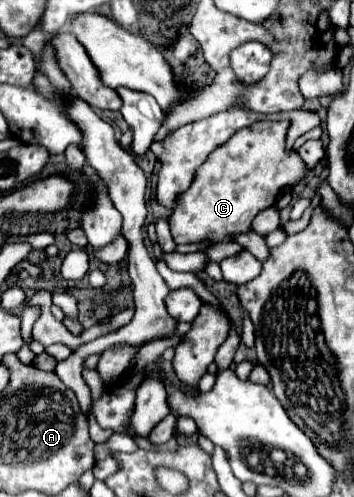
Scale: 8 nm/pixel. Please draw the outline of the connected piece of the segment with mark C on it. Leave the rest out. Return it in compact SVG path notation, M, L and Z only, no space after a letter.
M258 121L236 131L228 143L218 147L206 163L196 171L192 187L178 197L178 203L168 219L176 243L198 243L202 239L230 241L232 235L246 233L252 219L276 203L284 185L298 185L308 167L300 155L286 153L288 121Z

